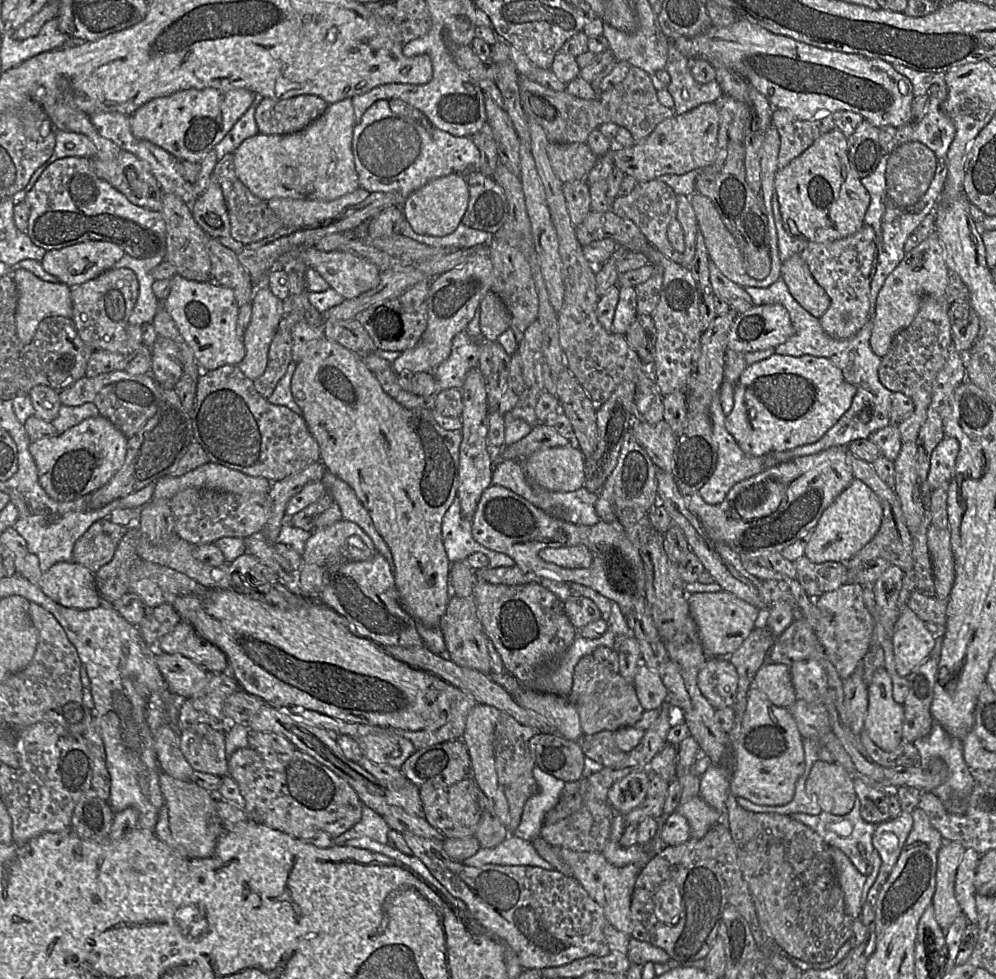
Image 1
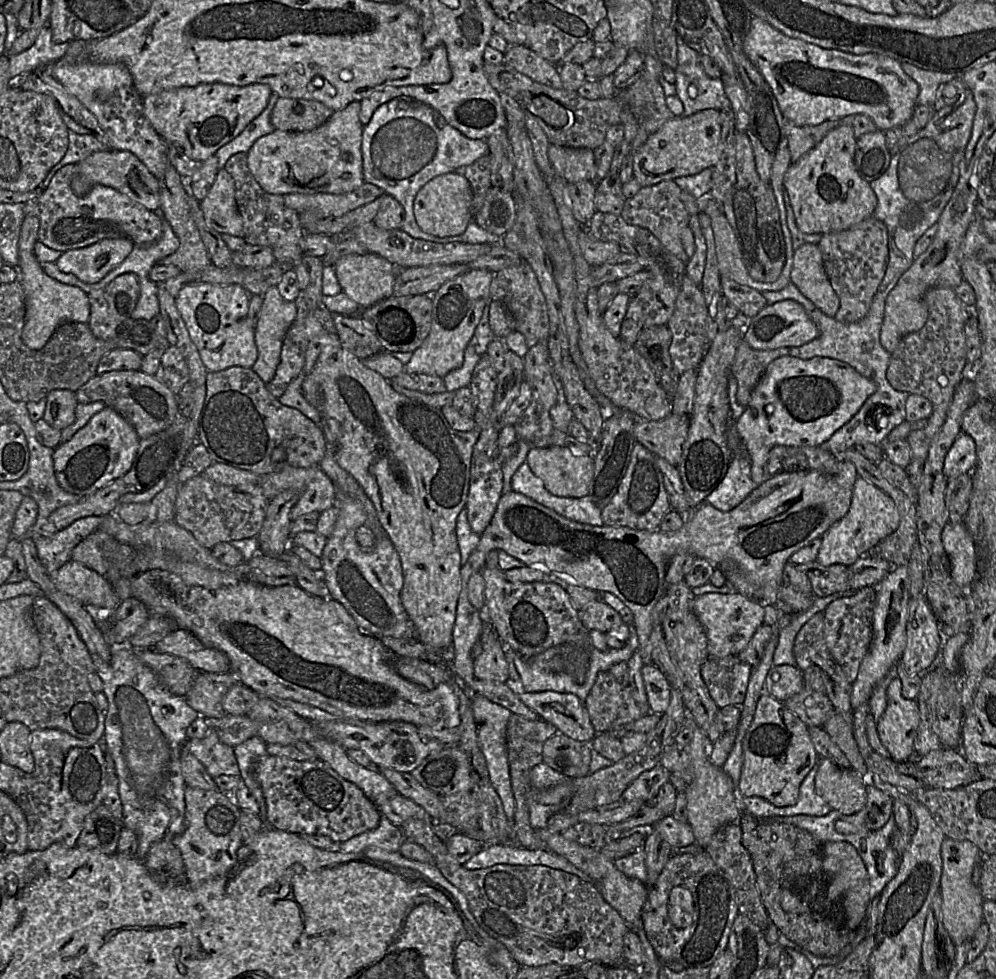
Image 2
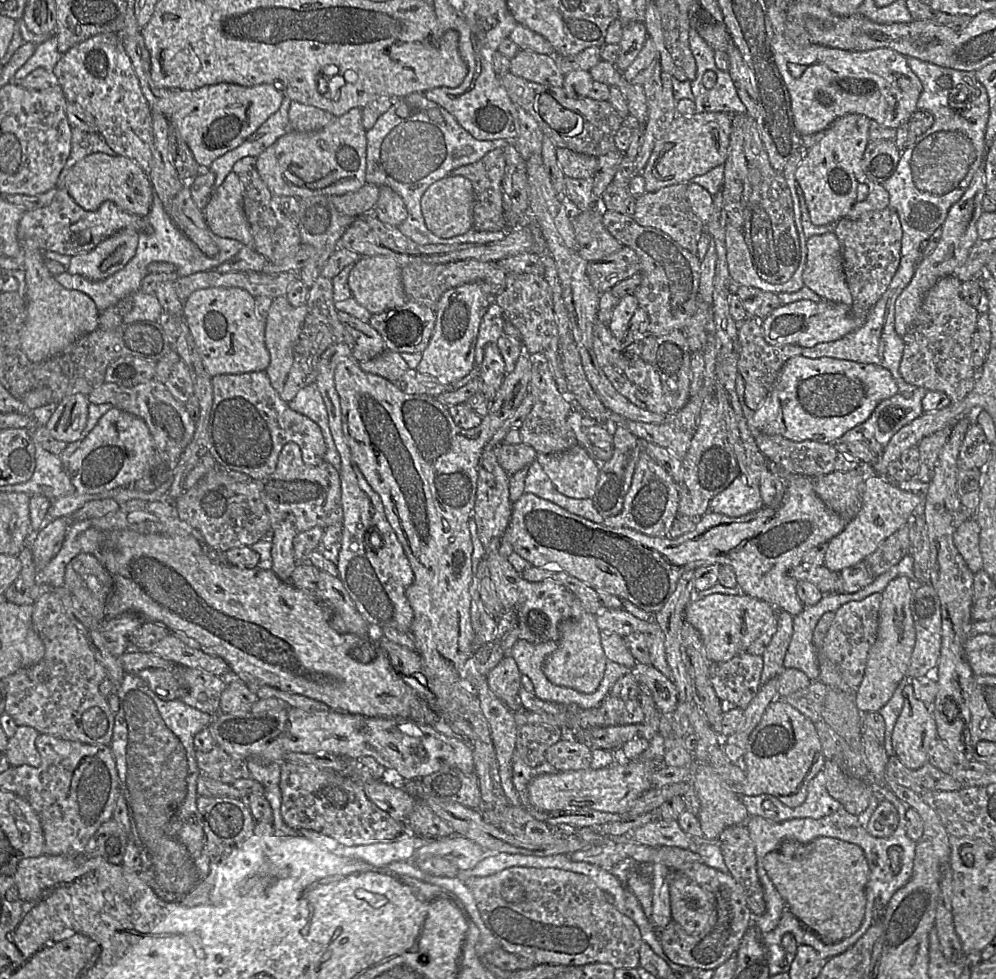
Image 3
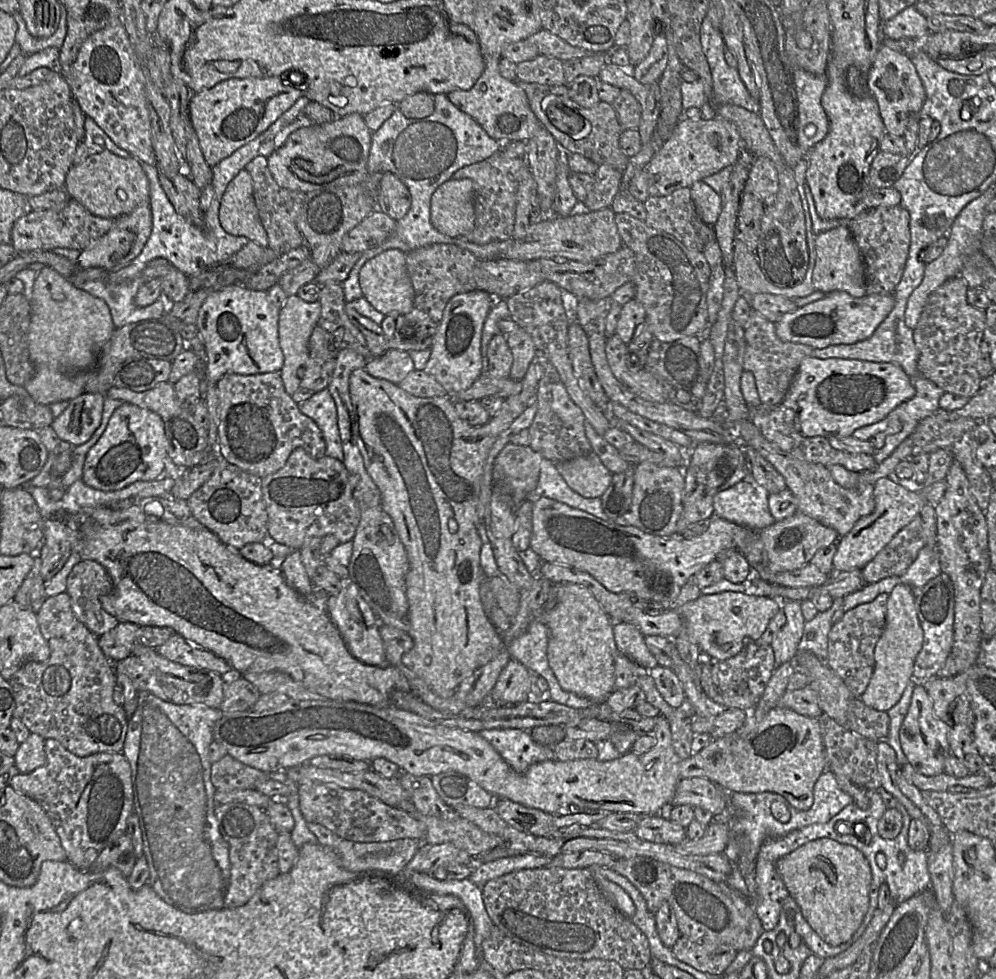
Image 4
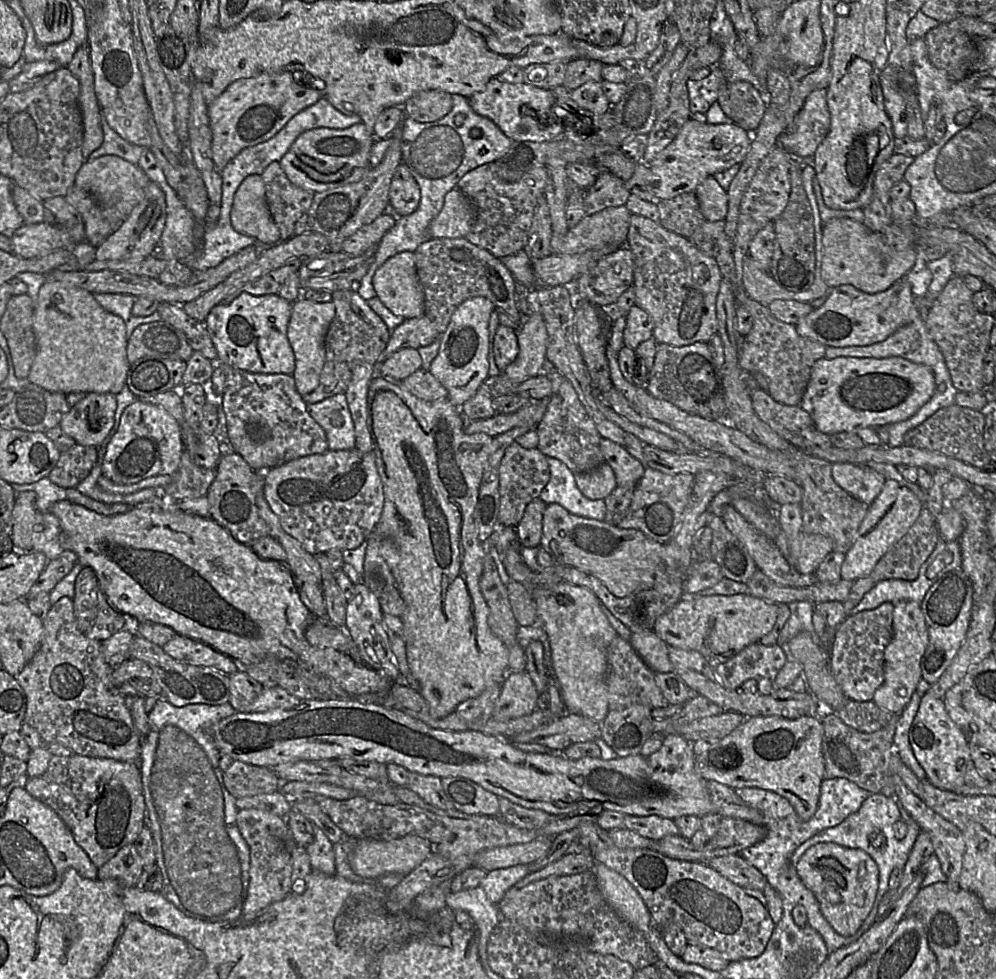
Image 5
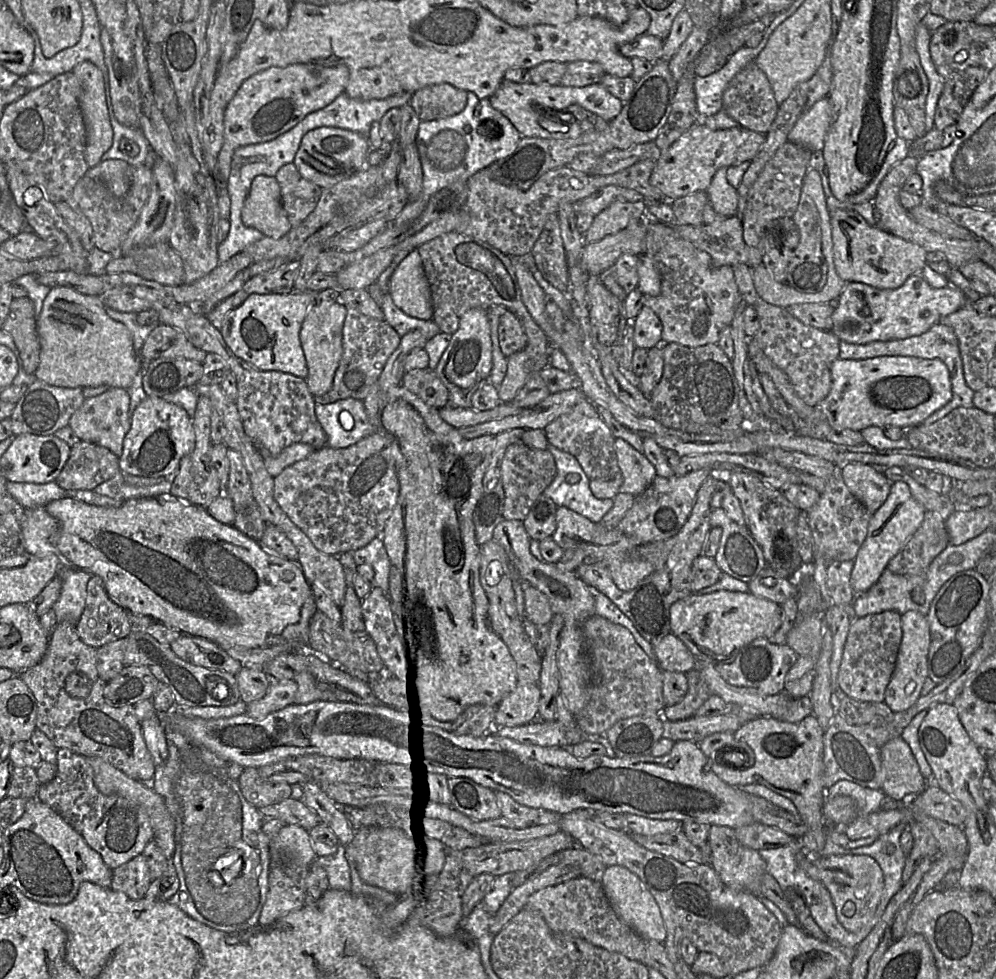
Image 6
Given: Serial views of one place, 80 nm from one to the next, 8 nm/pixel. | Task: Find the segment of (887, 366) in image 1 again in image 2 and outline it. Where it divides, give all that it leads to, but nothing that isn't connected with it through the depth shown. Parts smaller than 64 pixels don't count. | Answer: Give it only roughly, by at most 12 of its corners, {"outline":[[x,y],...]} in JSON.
{"outline":[[952,287],[924,293],[928,318],[901,337],[886,378],[929,399],[906,439],[922,465],[963,378],[973,380],[964,325]]}

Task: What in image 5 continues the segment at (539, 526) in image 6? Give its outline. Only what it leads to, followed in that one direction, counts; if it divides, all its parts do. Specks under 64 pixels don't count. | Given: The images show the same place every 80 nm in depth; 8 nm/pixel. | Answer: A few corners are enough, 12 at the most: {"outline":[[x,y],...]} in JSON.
{"outline":[[540,498],[527,505],[515,526],[523,547],[540,545],[547,505]]}

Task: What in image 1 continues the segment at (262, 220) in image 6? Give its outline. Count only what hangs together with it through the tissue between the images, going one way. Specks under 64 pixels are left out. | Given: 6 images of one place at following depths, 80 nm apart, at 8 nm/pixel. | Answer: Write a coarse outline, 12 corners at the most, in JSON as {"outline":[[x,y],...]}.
{"outline":[[213,180],[191,204],[210,237],[230,236],[221,186]]}

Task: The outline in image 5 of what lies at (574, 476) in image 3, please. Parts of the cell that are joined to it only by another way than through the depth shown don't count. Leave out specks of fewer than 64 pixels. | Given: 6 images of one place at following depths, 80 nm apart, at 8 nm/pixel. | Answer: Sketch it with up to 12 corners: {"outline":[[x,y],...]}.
{"outline":[[604,462],[574,472],[577,487],[589,499],[605,499],[618,486]]}

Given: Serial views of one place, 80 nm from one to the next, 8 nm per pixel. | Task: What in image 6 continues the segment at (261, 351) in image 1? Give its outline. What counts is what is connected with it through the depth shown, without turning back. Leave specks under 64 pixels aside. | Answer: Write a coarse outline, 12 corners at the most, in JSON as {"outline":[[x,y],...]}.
{"outline":[[315,303],[299,337],[314,396],[332,387],[347,308]]}

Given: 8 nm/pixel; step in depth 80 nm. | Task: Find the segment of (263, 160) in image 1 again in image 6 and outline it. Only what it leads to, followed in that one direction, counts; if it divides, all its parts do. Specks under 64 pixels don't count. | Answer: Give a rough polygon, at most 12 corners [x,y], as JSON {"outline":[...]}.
{"outline":[[323,126],[302,137],[292,163],[325,189],[362,170],[369,142]]}

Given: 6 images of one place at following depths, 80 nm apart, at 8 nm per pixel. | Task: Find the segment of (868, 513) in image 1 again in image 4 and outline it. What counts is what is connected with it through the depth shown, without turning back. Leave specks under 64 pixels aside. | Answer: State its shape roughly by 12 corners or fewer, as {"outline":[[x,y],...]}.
{"outline":[[889,478],[874,509],[838,539],[833,573],[863,569],[946,482],[924,495]]}

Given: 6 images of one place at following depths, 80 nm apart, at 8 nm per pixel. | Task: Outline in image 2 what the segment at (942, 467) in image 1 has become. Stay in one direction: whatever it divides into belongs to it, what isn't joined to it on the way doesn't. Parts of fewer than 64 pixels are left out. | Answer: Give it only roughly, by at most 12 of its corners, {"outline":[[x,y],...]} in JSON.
{"outline":[[961,433],[945,457],[949,480],[971,472],[977,454],[974,439]]}

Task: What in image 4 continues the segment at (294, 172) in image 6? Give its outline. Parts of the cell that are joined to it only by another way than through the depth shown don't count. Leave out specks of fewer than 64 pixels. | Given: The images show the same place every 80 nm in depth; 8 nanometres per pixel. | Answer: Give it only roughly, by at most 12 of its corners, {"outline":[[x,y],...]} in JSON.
{"outline":[[257,156],[244,168],[268,248],[304,244],[297,227],[306,194],[281,187]]}

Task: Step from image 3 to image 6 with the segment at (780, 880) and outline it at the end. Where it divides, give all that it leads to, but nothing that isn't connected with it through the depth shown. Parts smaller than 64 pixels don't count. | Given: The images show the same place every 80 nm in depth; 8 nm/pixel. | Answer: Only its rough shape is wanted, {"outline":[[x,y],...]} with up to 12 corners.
{"outline":[[821,855],[805,871],[837,918],[859,931],[874,916],[884,873],[871,856]]}

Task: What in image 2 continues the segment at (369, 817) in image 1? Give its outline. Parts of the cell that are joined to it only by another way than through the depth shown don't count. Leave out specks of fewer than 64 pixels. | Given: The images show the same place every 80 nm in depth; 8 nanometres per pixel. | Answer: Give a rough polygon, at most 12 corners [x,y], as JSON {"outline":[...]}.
{"outline":[[382,816],[375,829],[336,843],[339,852],[363,853],[370,846],[399,852],[402,828]]}

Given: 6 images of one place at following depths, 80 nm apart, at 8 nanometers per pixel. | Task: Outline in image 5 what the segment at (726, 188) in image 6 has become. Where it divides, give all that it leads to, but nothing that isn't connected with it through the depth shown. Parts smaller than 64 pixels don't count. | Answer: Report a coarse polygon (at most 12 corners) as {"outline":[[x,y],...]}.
{"outline":[[710,176],[694,191],[706,221],[724,220],[728,195]]}

